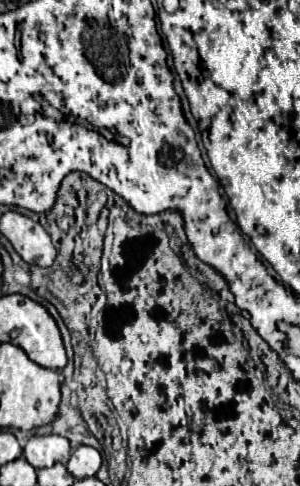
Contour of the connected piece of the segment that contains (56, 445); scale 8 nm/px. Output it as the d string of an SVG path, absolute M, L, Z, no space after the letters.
M33 436L23 448L23 458L33 466L33 468L47 468L57 462L67 464L69 462L69 440L63 436Z

